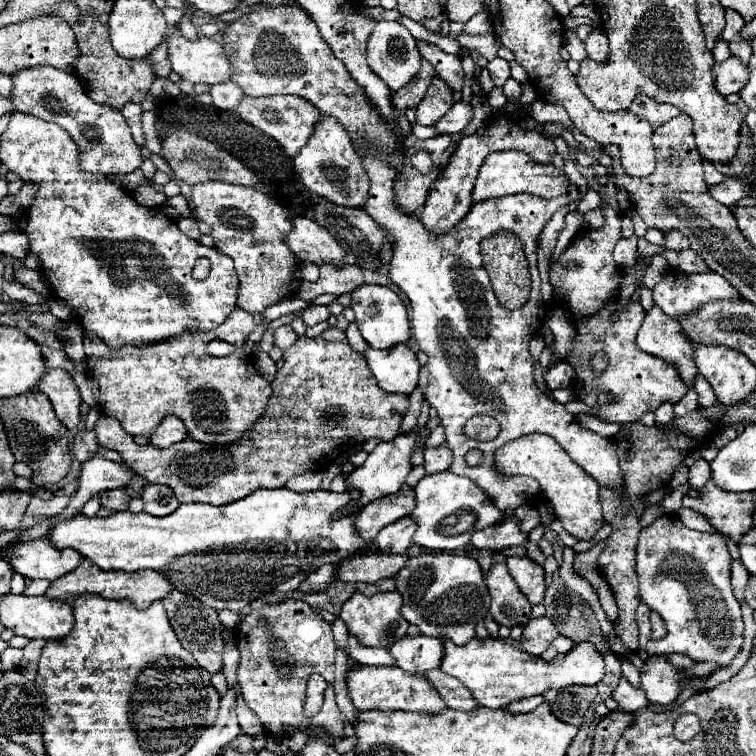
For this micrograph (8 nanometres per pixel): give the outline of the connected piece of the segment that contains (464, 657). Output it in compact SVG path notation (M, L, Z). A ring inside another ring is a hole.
M474 637L468 645L458 647L452 641L444 641L444 659L440 669L460 679L474 695L474 699L488 709L508 707L512 701L534 697L546 689L560 689L568 685L596 685L604 677L604 659L592 643L578 643L568 653L558 655L552 661L532 657L502 639L480 641Z

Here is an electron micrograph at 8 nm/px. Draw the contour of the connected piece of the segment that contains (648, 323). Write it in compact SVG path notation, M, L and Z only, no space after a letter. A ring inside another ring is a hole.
M654 307L650 313L646 313L646 319L636 337L636 345L642 351L674 365L680 379L688 387L694 387L698 369L694 363L692 345L680 331L682 327L674 319L664 315L660 307Z

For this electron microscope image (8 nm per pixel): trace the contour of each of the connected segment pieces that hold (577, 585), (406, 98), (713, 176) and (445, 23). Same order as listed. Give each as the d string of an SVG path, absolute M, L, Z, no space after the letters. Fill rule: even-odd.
M563 544L561 545L563 549L563 563L558 569L559 576L569 589L572 589L572 591L578 593L592 607L592 610L594 611L596 618L600 623L602 632L609 640L613 650L618 654L625 654L636 666L636 668L639 671L642 671L644 668L642 659L638 656L638 654L634 654L633 652L624 648L622 641L614 631L614 624L611 624L611 622L607 619L607 616L600 605L596 591L592 588L587 580L579 577L574 572L573 561L575 552L572 548Z
M422 59L422 67L416 73L416 77L408 85L404 85L400 91L396 91L392 95L394 107L398 111L406 111L410 107L416 107L422 101L422 97L426 95L426 89L430 87L430 81L434 77L436 77L436 69L432 69L432 65L426 59Z
M706 161L704 163L704 175L706 175L706 181L710 181L710 185L718 185L718 183L722 183L724 179L726 179L726 175L724 173L720 173L716 167L714 167L714 163L710 163L710 161Z
M446 13L438 15L438 17L430 17L430 19L424 19L422 23L428 31L436 33L436 35L448 35L450 33L450 19L446 17Z

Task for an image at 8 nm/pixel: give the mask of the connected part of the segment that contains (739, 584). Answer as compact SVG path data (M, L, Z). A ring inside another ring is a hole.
M732 561L732 589L734 589L734 597L738 599L738 603L744 603L744 587L748 579L750 579L750 573L742 565L742 561Z

